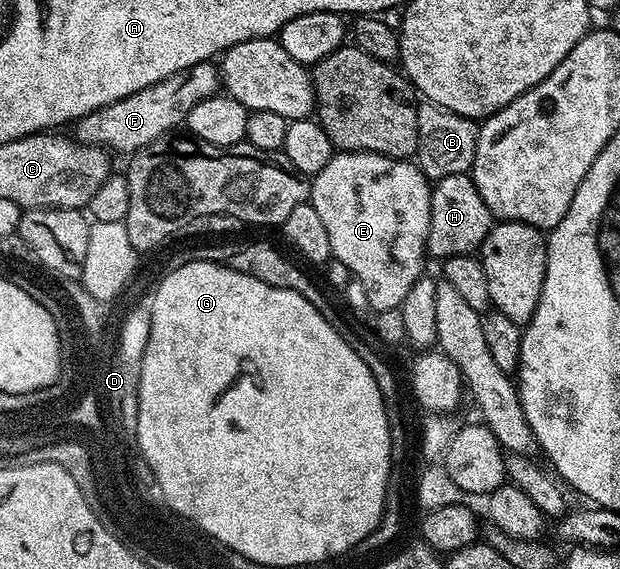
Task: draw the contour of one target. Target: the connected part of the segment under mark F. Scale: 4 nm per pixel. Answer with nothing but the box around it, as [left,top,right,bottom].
[72,60,219,154]

